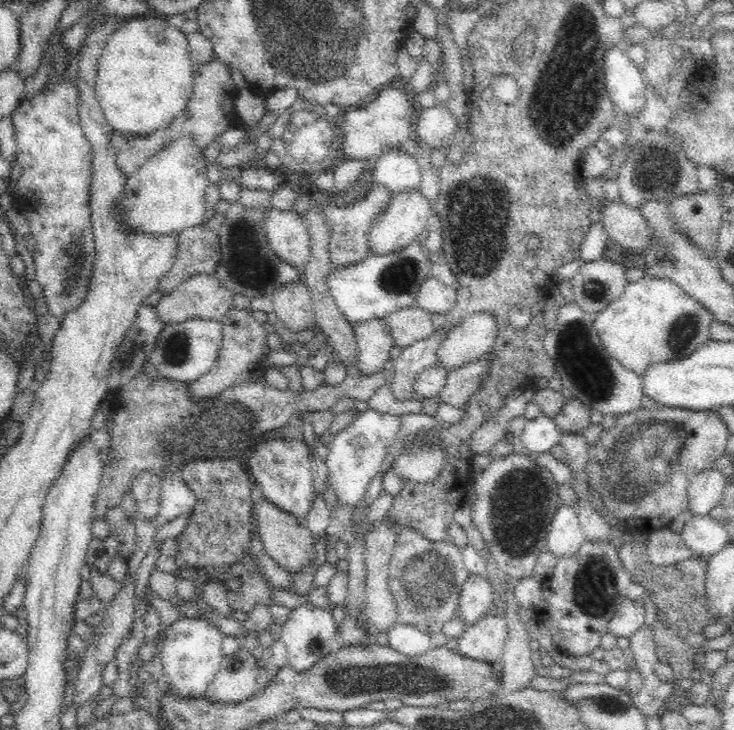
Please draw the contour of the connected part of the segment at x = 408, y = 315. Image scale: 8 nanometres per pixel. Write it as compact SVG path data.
M416 306L392 313L384 317L383 321L390 325L396 346L403 348L428 340L436 330L432 315Z

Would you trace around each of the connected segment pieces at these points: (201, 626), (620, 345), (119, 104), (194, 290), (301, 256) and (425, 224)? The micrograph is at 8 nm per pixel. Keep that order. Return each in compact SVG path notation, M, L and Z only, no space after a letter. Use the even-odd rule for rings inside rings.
M181 617L163 628L158 645L163 674L179 698L198 700L205 696L225 657L222 652L223 637L216 623L206 618Z
M651 276L642 278L640 282L629 283L622 298L606 305L606 308L596 313L594 317L595 331L610 359L616 360L626 370L634 372L640 380L647 373L648 367L672 364L698 352L698 348L710 340L710 325L715 320L713 314L708 312L703 304L692 299L676 284L664 278Z
M132 18L108 39L99 64L95 92L111 133L120 137L145 137L166 128L185 110L193 90L193 67L189 55L187 34L180 32L168 19Z
M214 275L194 276L180 284L178 290L165 294L155 307L159 317L167 324L178 324L187 320L214 320L220 323L233 307L234 296L235 294L220 284Z
M270 208L263 215L263 223L266 234L265 238L271 252L278 259L282 260L282 263L286 262L290 264L290 267L294 266L294 268L299 270L299 273L303 273L311 254L309 233L303 219L291 210L280 211Z
M416 186L412 190L398 193L386 208L386 212L374 222L370 230L370 247L374 249L376 255L386 255L405 248L413 241L423 238L435 226L433 215L435 204L431 205L430 197L421 190L419 186Z

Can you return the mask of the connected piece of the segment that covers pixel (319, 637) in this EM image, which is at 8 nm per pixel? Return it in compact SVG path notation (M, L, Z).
M300 606L290 612L287 621L282 625L282 643L286 647L287 666L298 673L310 670L327 654L336 652L338 646L334 641L336 627L330 609Z

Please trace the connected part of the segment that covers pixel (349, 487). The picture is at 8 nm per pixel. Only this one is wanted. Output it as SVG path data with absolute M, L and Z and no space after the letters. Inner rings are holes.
M376 409L360 412L344 430L341 430L329 446L329 454L325 460L328 466L328 485L338 503L350 513L361 506L372 478L382 472L382 463L388 455L388 448L395 442L397 432L402 428L402 417Z

